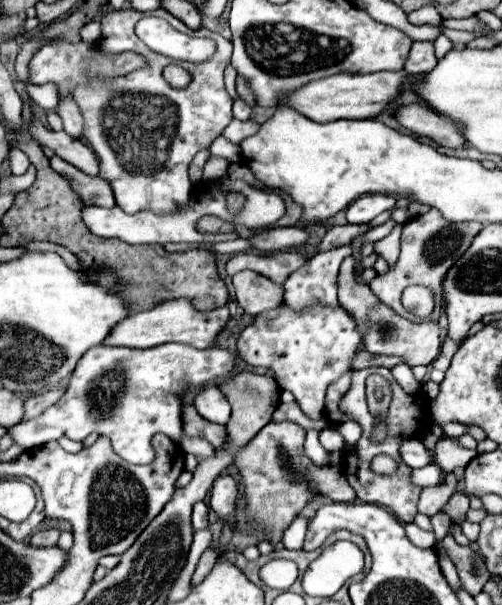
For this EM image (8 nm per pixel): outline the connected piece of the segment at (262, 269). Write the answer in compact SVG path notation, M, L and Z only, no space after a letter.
M296 249L288 251L276 251L268 255L252 255L252 253L236 253L232 259L226 263L226 273L234 275L236 271L252 269L270 281L284 285L284 281L290 277L292 271L298 271L302 265L306 265L306 257L298 253Z

